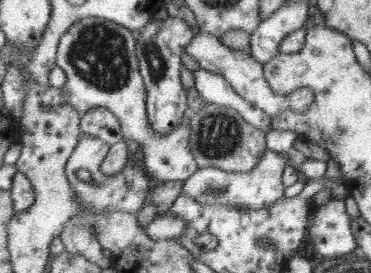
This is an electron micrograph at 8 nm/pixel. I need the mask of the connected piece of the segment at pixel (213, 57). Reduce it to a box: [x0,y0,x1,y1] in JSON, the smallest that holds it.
[185,33,316,117]

